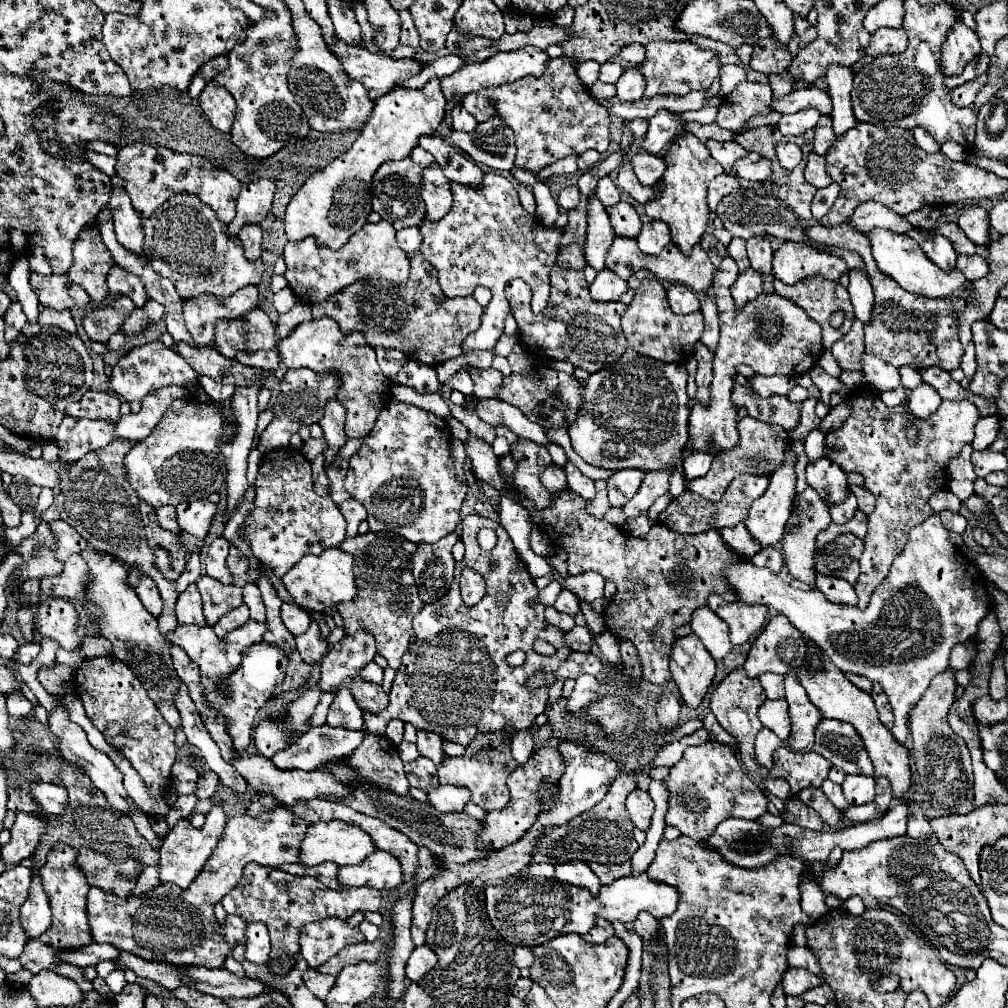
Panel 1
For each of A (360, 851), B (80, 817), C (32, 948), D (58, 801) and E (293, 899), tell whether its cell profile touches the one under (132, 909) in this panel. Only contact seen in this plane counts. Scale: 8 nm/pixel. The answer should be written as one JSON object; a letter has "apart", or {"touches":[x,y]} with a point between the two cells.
{"A":{"touches":[300,841]},"B":{"touches":[108,892]},"C":{"touches":[87,915]},"D":"apart","E":{"touches":[243,871]}}

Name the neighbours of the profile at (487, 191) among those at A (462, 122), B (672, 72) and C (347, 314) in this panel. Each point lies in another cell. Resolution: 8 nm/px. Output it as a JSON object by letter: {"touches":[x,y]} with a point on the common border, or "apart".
{"A":"apart","B":"apart","C":{"touches":[435,270]}}

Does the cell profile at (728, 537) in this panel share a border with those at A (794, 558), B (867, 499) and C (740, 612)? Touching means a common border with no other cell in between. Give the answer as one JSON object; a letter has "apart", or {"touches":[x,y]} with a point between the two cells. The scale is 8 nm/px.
{"A":"apart","B":"apart","C":"apart"}

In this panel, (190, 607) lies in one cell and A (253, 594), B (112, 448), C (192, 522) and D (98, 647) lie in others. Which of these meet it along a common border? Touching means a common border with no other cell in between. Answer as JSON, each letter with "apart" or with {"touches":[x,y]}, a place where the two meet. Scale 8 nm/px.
{"A":"apart","B":{"touches":[174,610]},"C":"apart","D":"apart"}

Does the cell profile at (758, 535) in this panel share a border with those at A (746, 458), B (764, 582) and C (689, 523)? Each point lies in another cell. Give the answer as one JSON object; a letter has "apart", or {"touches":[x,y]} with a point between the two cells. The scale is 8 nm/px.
{"A":{"touches":[782,462]},"B":"apart","C":{"touches":[757,499]}}

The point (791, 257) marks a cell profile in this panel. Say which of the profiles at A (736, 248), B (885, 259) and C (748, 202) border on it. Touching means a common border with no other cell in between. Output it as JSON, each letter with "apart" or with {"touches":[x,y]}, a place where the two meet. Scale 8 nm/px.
{"A":"apart","B":"apart","C":{"touches":[820,251]}}

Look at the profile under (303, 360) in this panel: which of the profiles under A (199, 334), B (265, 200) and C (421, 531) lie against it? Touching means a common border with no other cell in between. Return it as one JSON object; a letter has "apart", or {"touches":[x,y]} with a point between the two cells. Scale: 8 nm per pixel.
{"A":"apart","B":"apart","C":{"touches":[377,417]}}

